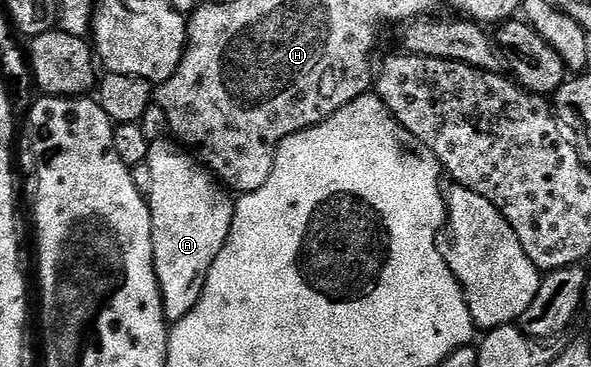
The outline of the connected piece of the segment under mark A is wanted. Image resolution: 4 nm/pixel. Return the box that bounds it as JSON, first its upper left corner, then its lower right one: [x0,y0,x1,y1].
[144,139,227,293]

